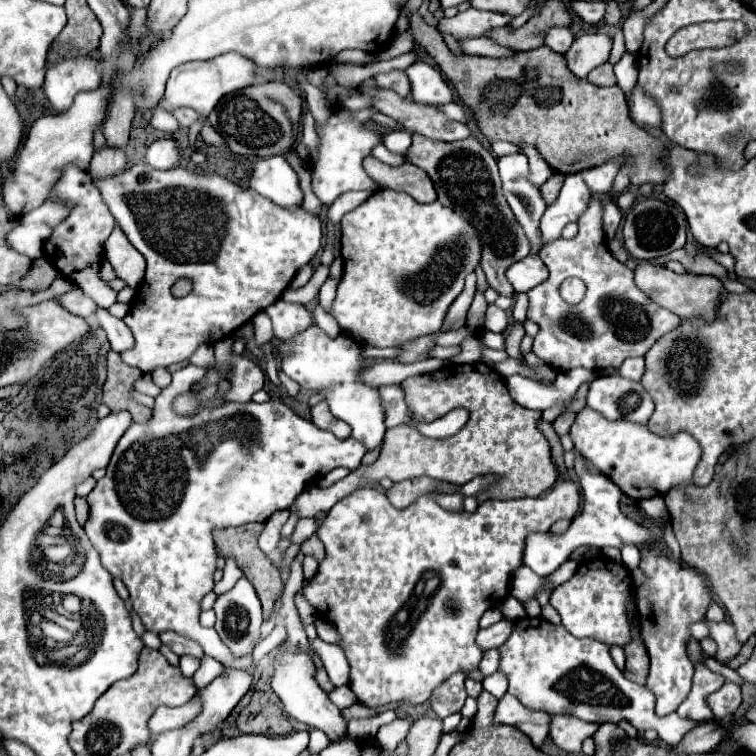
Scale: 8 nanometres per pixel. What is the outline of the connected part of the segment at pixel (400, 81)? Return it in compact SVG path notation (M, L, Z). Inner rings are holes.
M391 70L387 74L377 74L375 82L377 82L377 86L395 90L397 94L403 94L403 96L409 96L409 90L411 90L409 82L407 82L407 74L403 70Z

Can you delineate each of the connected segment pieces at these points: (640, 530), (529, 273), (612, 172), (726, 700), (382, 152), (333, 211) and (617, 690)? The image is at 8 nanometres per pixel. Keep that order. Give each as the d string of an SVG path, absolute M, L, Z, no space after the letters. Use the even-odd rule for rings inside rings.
M575 452L575 476L577 476L581 492L583 492L581 514L575 516L571 526L559 536L555 536L551 532L541 532L541 534L529 534L525 538L523 564L529 566L539 576L549 576L551 572L555 572L565 560L569 560L569 556L579 546L585 546L585 544L595 546L595 548L603 548L603 546L621 548L623 544L635 544L637 548L641 548L651 542L651 532L621 512L620 498L623 492L607 476L599 476L599 474L589 472L587 466L583 464L583 458L579 452Z
M529 254L523 260L515 262L507 270L507 280L513 284L515 292L527 292L535 284L541 284L547 278L547 268L543 266L541 258L537 254Z
M607 162L603 166L597 166L597 168L591 168L591 170L585 170L581 172L583 174L583 180L587 182L587 186L591 190L599 190L599 192L609 192L613 188L613 180L619 172L619 166L613 164L613 162Z
M725 682L719 690L707 696L707 706L713 710L715 718L719 720L733 716L739 704L741 704L741 688L731 682Z
M379 142L379 144L371 150L371 156L377 158L377 160L381 160L381 162L385 162L385 164L391 164L391 166L403 164L403 158L401 158L401 156L393 156L393 154L385 148L383 142Z
M345 192L345 194L341 194L333 204L331 204L331 208L327 210L327 218L329 218L329 222L333 224L333 228L337 228L339 226L339 222L341 222L341 218L349 212L349 210L353 210L355 206L359 206L363 200L367 200L371 196L371 192Z
M521 618L515 622L511 638L499 648L499 670L507 674L509 694L531 710L549 714L571 714L585 722L631 722L637 730L653 728L659 738L677 746L681 738L695 728L695 722L669 714L659 718L655 714L653 694L645 685L631 682L613 664L609 646L593 638L575 638L561 624L551 624L539 618Z

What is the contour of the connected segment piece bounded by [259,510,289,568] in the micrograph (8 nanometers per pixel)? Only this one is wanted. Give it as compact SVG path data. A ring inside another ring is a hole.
M281 510L275 512L267 522L265 522L265 530L259 536L259 548L269 556L269 560L281 568L283 560L285 560L285 552L279 550L279 540L281 540L281 528L289 518L289 510Z

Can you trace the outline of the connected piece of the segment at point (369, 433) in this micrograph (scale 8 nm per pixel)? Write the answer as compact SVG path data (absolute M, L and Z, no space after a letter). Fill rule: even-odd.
M309 326L309 330L301 332L291 342L283 342L279 346L279 354L287 354L287 358L281 362L281 370L289 378L293 378L307 390L327 392L325 400L329 402L331 414L351 426L353 430L351 436L363 442L367 452L375 450L381 444L383 434L387 430L383 426L383 406L379 402L379 392L357 380L359 372L363 370L359 342L345 334L329 338L319 326Z

